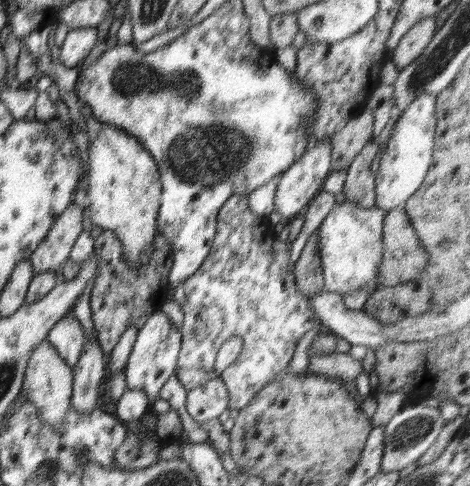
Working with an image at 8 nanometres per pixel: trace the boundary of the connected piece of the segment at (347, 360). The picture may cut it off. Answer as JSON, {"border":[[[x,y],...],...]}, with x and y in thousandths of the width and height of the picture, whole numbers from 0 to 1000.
{"border":[[[738,724],[657,726],[657,767],[683,767],[738,786],[757,784],[770,761],[770,741],[751,739]]]}

